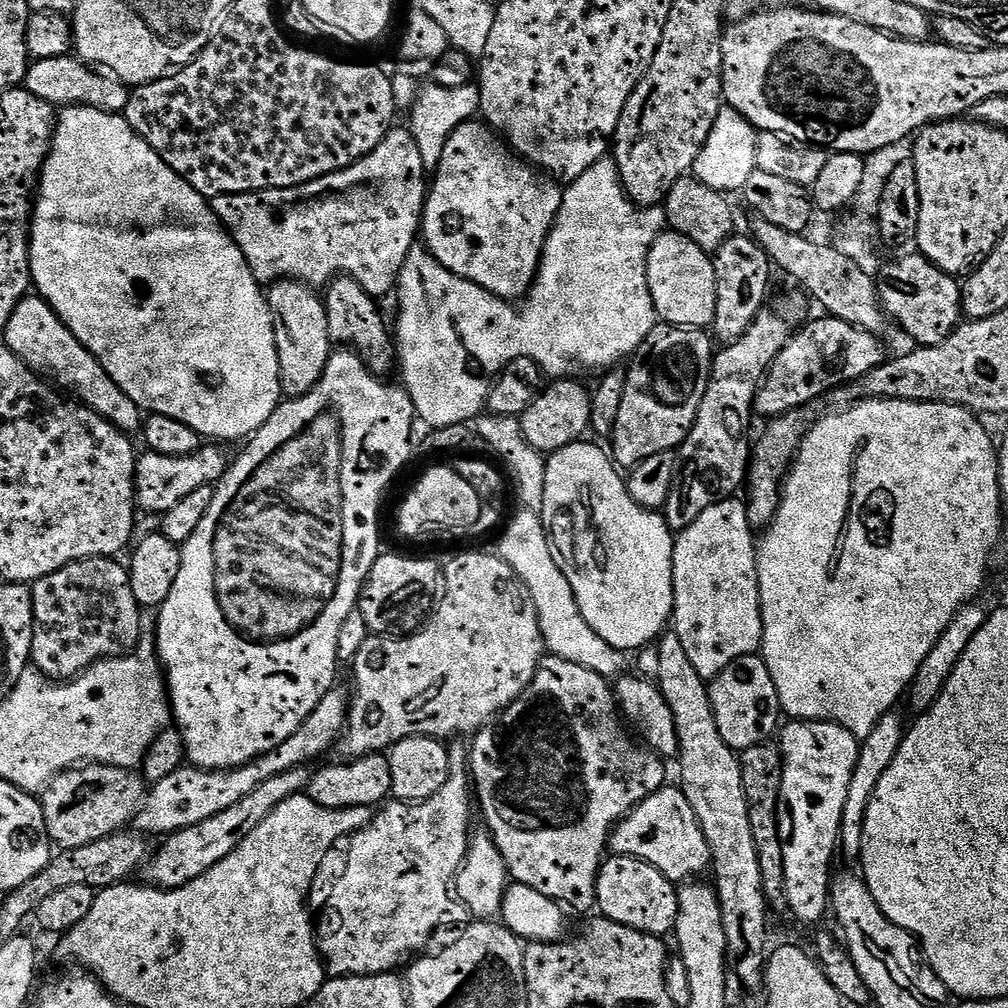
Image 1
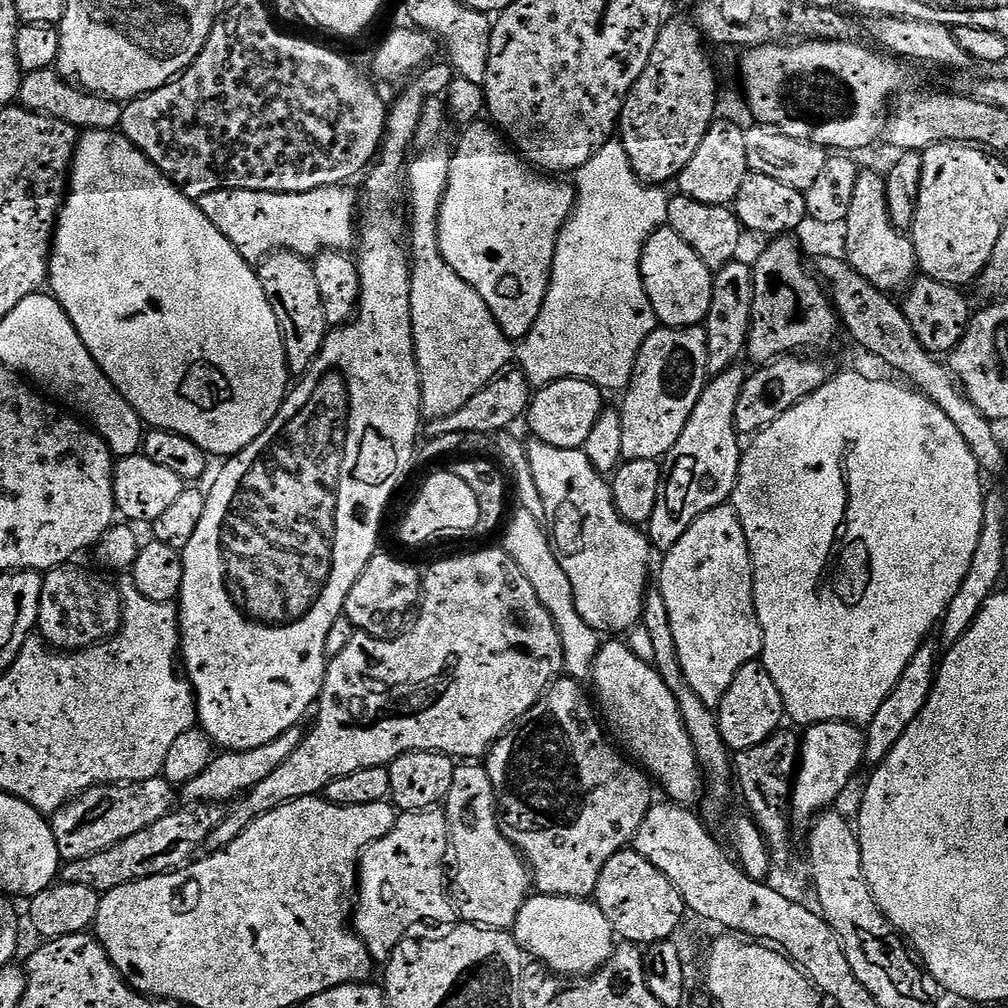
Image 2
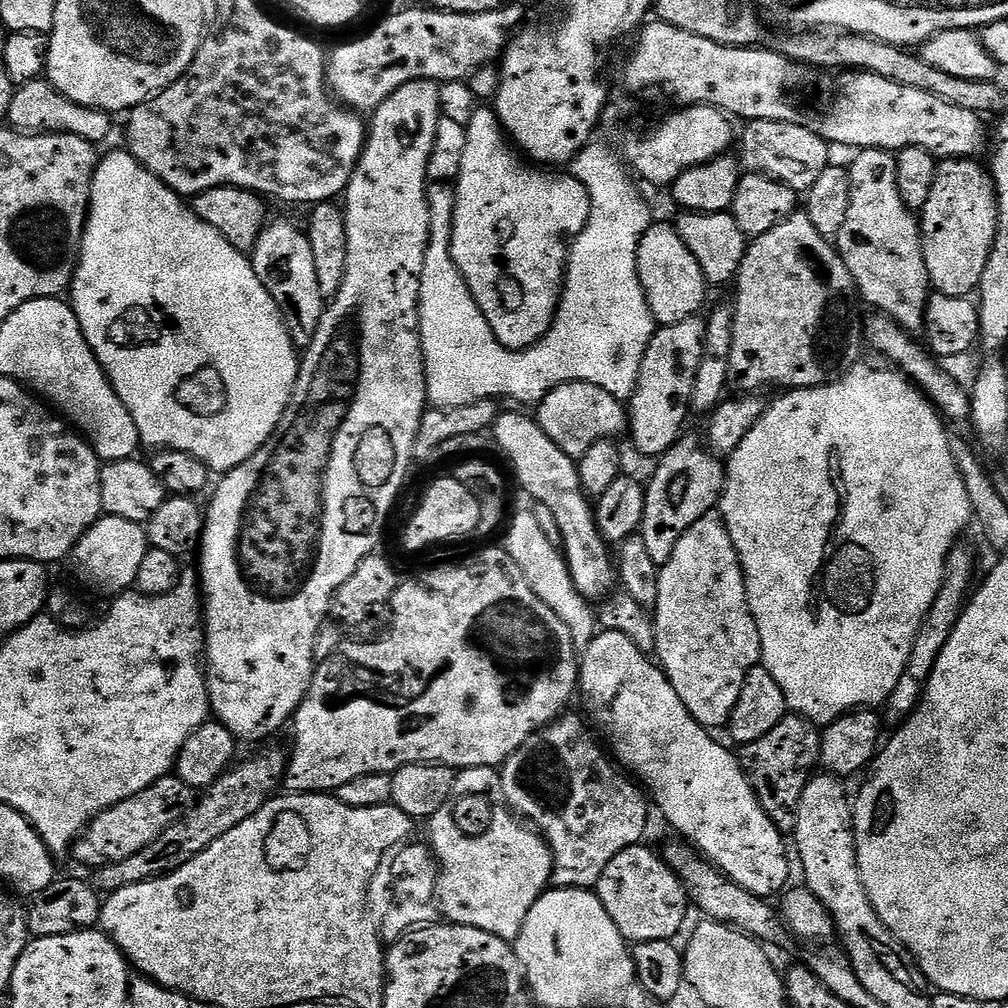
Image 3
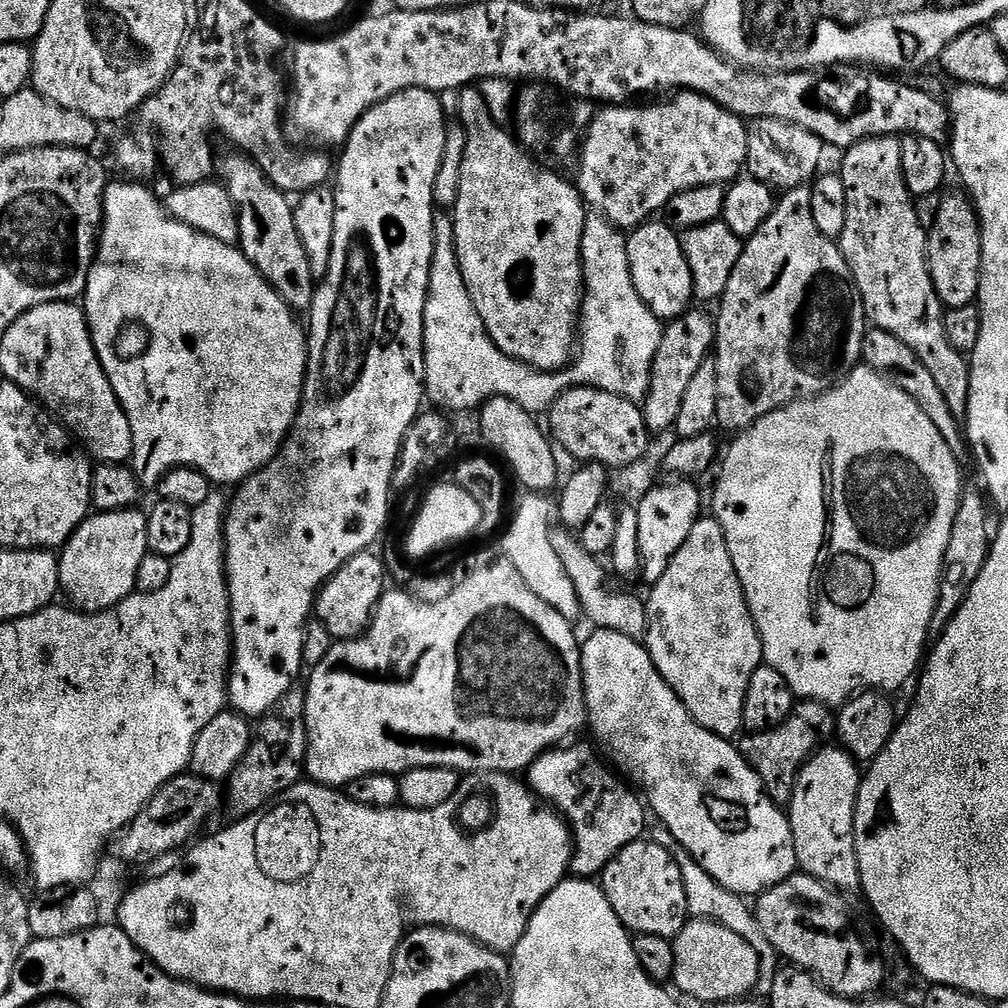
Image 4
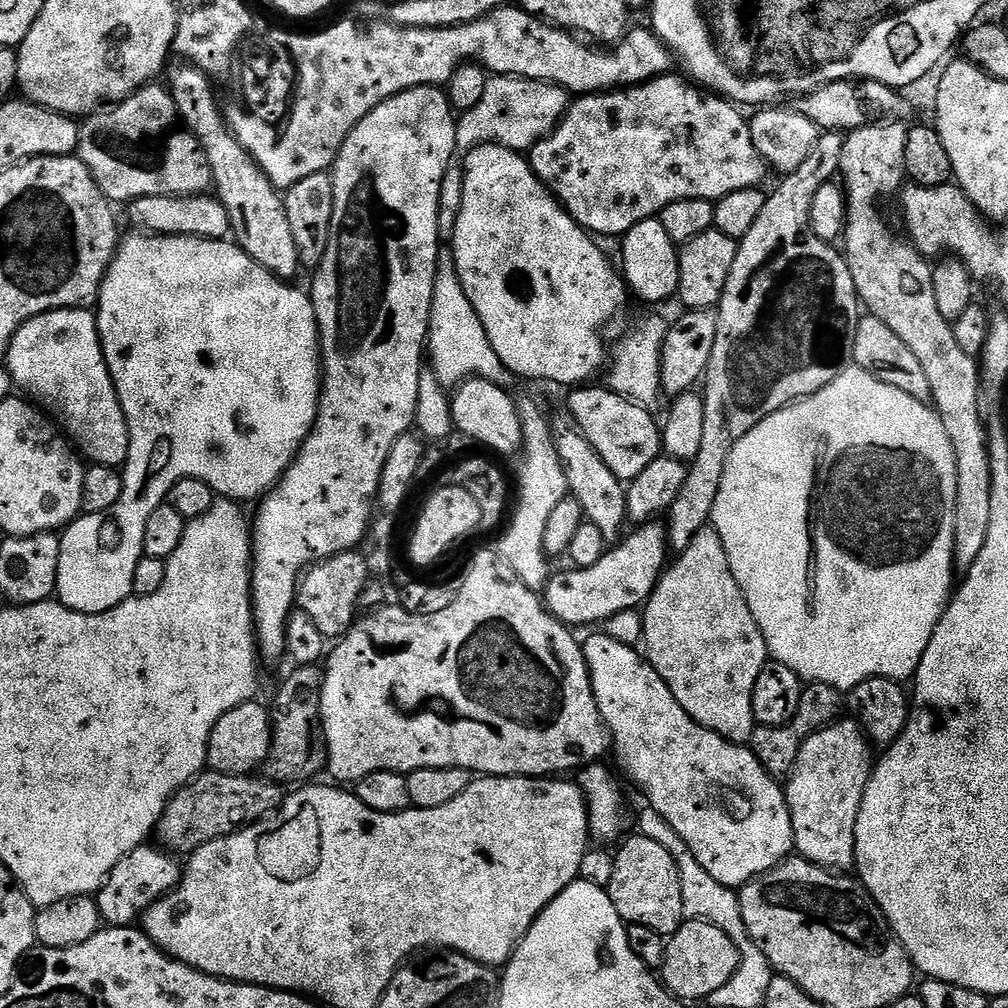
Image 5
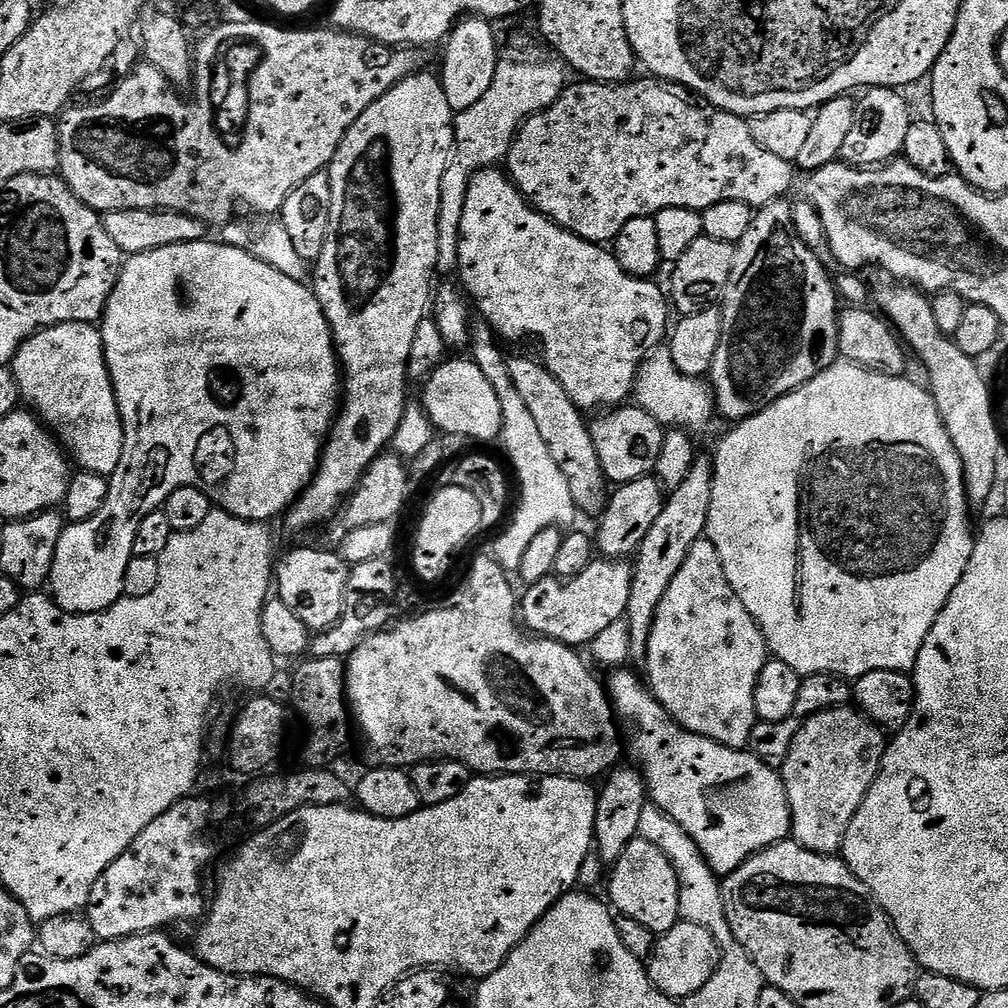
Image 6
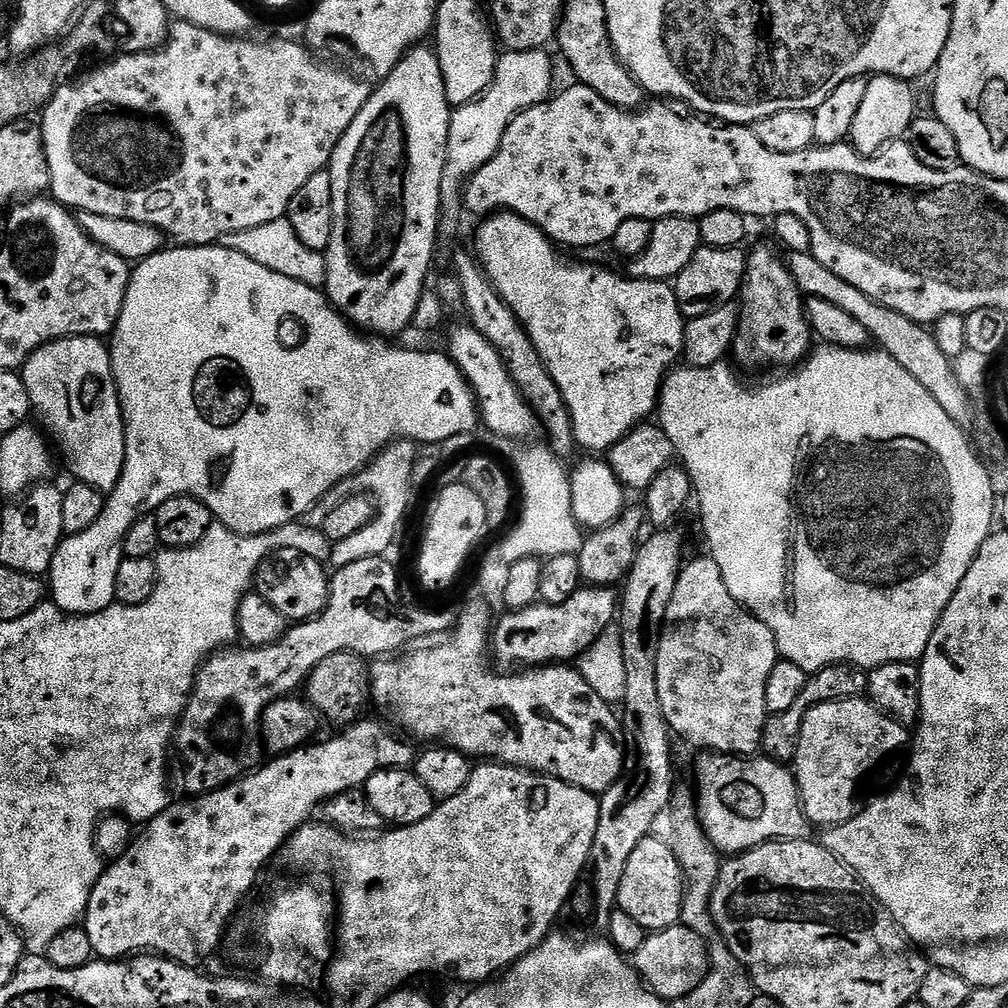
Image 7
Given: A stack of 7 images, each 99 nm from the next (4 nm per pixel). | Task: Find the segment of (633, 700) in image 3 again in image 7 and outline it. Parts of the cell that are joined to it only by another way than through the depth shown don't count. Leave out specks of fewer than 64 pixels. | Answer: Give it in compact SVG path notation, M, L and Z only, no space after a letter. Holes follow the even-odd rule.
M704 754L696 768L696 792L700 824L708 841L721 854L739 854L774 840L807 840L810 825L800 806L796 791L796 777L783 763L767 758L745 758L731 754Z

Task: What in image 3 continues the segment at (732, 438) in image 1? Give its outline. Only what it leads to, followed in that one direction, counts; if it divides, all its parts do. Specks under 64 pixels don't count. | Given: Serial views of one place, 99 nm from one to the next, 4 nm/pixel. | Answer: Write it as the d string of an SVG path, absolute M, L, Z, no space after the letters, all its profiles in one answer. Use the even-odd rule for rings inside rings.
M689 434L681 435L670 451L655 461L656 469L652 472L652 481L647 481L644 493L646 494L646 510L640 523L639 535L646 542L646 551L658 566L663 566L678 538L698 522L706 513L713 511L719 505L724 495L724 477L726 468L711 451L706 450Z

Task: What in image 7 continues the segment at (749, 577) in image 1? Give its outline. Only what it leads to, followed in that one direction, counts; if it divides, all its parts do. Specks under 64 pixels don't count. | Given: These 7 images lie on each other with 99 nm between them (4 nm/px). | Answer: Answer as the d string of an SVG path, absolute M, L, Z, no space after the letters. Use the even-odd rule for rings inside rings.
M704 554L700 556L697 560L689 559L687 563L683 565L680 569L680 577L678 582L674 586L674 595L670 598L670 606L666 606L666 618L664 619L664 633L660 635L660 645L658 646L658 702L662 702L662 714L666 718L668 727L672 729L673 733L677 737L680 736L684 740L689 740L696 748L704 748L700 750L707 750L712 754L731 754L733 756L742 756L745 758L751 757L753 754L759 753L761 751L760 739L764 733L764 723L767 722L770 715L768 707L766 706L766 678L770 678L770 670L774 670L776 661L778 659L778 653L776 651L776 643L774 642L774 634L770 634L770 630L767 626L760 621L759 618L753 616L748 609L743 608L738 601L734 598L734 594L730 594L730 590L726 590L726 578L722 578L722 570L718 570L718 562L712 560L711 555Z

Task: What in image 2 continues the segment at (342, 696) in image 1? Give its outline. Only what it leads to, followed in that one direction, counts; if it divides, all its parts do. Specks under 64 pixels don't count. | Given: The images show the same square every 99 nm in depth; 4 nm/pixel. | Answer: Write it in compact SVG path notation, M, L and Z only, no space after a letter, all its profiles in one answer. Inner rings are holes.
M295 727L286 730L286 734L274 738L274 742L266 742L266 746L258 746L254 750L242 750L241 752L224 750L213 755L210 766L206 766L206 770L202 770L202 774L198 774L198 778L183 785L182 792L188 799L187 803L189 805L223 805L224 800L233 799L232 801L235 801L237 798L243 797L251 792L254 786L258 786L258 782L270 778L270 774L274 774L274 770L278 770L278 766L282 766L282 762L286 762L286 758L290 758L290 754L294 754L294 750L298 750L298 746L303 740L304 732L299 727Z

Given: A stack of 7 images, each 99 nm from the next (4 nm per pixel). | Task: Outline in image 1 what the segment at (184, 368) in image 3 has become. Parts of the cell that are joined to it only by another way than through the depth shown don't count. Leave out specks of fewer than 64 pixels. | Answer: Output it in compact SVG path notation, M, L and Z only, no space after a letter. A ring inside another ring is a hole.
M81 104L65 107L59 113L56 132L52 135L52 149L48 151L44 168L40 172L40 187L34 197L32 230L30 233L30 270L32 271L32 283L40 299L45 300L56 311L58 318L72 331L74 338L78 338L78 342L82 342L82 346L86 346L86 350L90 350L90 354L94 354L94 358L102 366L102 370L106 370L106 374L110 374L110 378L114 378L114 382L122 390L122 394L126 394L126 398L133 400L140 407L141 413L166 414L166 418L186 422L186 426L190 426L190 430L194 430L208 442L224 442L220 440L240 440L239 442L244 442L251 438L272 417L274 410L282 402L278 346L276 345L276 321L268 305L265 289L254 278L252 268L246 262L242 250L232 241L232 236L220 223L219 218L216 217L216 212L212 209L209 197L198 194L198 190L194 190L194 186L190 186L190 182L186 182L177 172L170 170L170 166L166 166L166 162L162 162L162 158L132 129L130 122L124 119L123 115L94 110Z

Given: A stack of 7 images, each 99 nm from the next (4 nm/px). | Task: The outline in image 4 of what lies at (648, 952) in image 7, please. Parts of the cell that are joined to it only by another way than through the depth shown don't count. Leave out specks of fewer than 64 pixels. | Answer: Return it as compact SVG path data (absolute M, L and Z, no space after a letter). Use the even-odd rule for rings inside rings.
M689 919L684 929L675 936L672 949L676 959L672 975L674 984L677 984L686 995L696 995L705 1005L747 997L751 993L748 991L755 984L761 983L760 965L762 958L750 946L750 942L746 942L746 938L734 934L734 930L726 930L726 926L715 924L713 920Z

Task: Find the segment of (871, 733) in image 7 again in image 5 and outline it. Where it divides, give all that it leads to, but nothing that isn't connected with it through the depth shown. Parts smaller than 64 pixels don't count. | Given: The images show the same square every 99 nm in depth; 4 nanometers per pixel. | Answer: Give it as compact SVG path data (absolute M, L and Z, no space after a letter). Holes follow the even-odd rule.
M837 719L804 739L784 788L795 851L797 848L803 859L829 870L848 870L855 865L856 819L864 791L874 776L869 741L855 719L844 719Z

